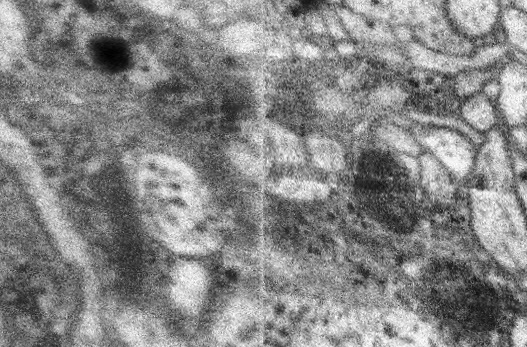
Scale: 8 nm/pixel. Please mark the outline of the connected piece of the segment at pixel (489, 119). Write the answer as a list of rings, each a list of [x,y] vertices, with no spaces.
[[[484,91],[461,103],[462,108],[458,114],[480,132],[488,133],[503,122],[497,103],[494,99],[490,100]]]

